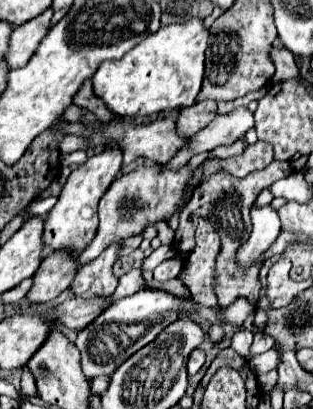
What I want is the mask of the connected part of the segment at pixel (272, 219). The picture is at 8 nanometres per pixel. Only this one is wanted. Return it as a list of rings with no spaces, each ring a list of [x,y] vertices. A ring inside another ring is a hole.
[[[271,205],[265,207],[251,207],[251,221],[253,221],[253,231],[251,237],[247,239],[247,245],[243,245],[237,251],[237,261],[241,267],[251,267],[255,261],[267,251],[267,247],[277,239],[281,231],[279,215]]]

